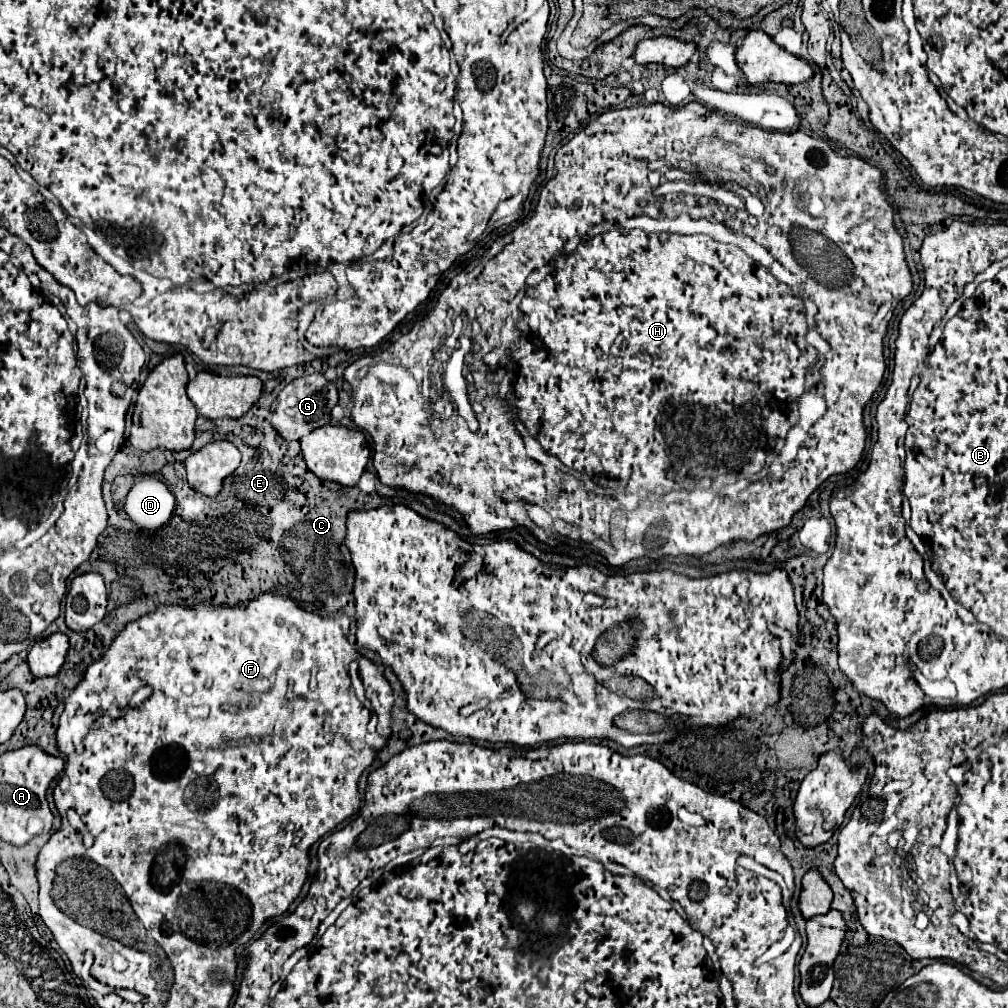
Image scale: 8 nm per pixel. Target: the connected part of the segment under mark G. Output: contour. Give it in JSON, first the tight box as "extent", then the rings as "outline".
{"extent":[270,372,338,440],"outline":[[[312,372],[308,376],[292,380],[274,400],[270,408],[270,424],[276,434],[284,440],[300,440],[314,428],[320,428],[328,422],[330,410],[338,404],[338,390],[336,384],[326,380],[322,372]]]}

